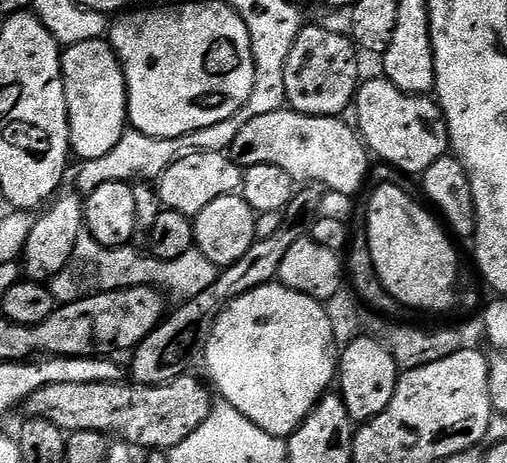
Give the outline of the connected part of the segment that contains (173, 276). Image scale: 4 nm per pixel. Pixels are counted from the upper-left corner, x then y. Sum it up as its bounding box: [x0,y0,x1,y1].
[73,227,220,301]

